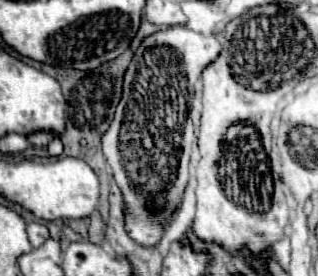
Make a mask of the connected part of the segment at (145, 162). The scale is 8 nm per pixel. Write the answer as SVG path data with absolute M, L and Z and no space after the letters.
M173 25L145 37L125 71L123 97L115 109L111 127L103 135L103 153L111 165L113 177L121 187L127 203L125 229L129 237L133 237L141 245L157 245L161 241L165 233L163 223L169 219L171 211L181 201L183 189L189 179L189 173L181 167L181 157L187 155L187 147L183 147L183 131L189 113L189 81L195 83L201 77L205 65L209 65L209 61L213 61L219 53L221 43L215 35L201 35L185 25Z

